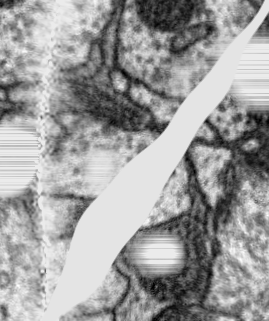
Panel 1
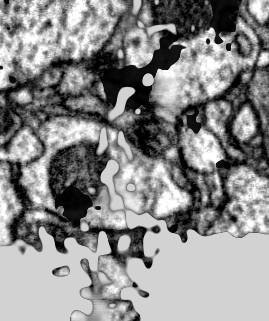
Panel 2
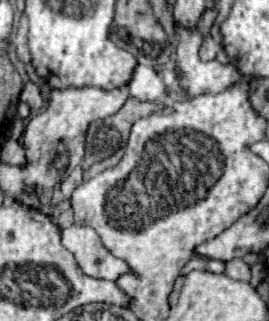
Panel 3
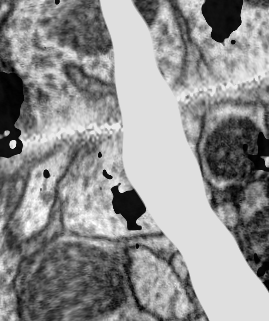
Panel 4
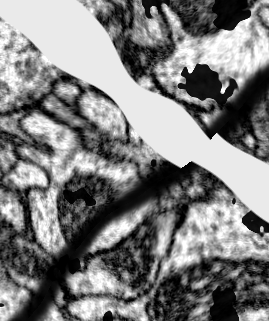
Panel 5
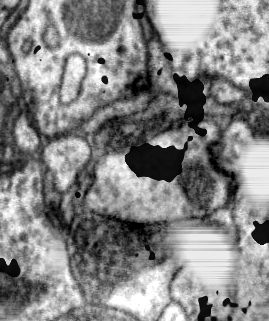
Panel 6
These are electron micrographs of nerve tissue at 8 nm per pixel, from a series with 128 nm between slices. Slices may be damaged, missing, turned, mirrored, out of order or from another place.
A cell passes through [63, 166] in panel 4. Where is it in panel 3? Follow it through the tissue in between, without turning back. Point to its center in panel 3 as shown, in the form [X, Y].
[56, 137]

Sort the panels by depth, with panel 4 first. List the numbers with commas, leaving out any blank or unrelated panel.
4, 1, 6, 2, 5, 3

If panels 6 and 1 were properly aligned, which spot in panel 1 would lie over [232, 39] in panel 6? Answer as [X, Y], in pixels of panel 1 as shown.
[19, 35]

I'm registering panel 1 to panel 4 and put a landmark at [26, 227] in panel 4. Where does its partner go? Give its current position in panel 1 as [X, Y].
[214, 208]

